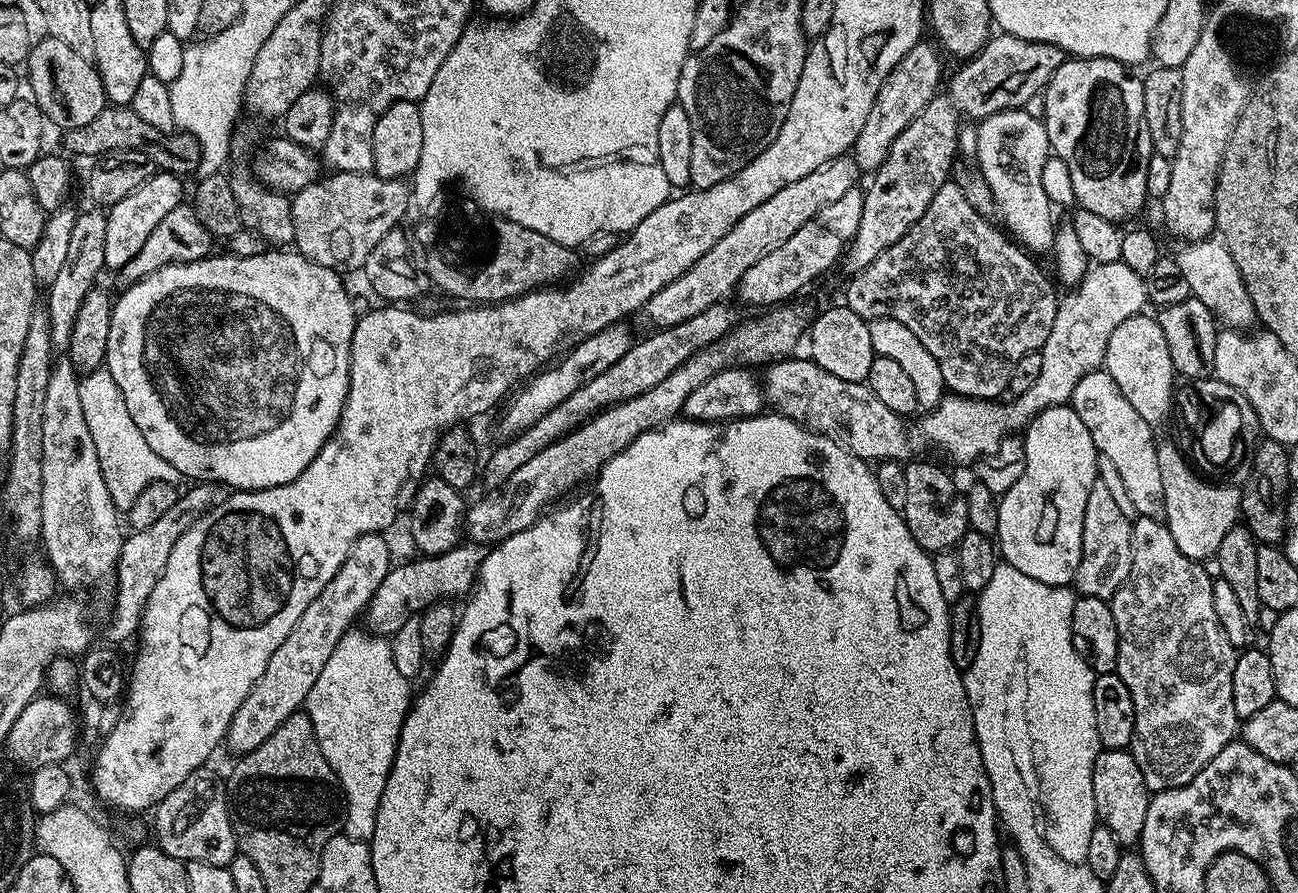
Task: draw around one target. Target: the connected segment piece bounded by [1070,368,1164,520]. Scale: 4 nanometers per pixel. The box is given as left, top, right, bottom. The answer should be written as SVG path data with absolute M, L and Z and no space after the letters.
M1102 368L1084 375L1075 387L1070 406L1085 423L1094 439L1097 453L1108 458L1117 467L1122 483L1130 494L1130 502L1134 502L1136 516L1164 520L1162 470L1159 470L1153 427L1124 398L1112 376Z

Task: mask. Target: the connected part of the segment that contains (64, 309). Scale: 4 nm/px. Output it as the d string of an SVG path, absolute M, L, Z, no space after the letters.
M92 210L96 212L81 211L74 222L74 231L70 237L70 246L66 253L66 263L62 265L58 278L54 278L54 282L47 285L48 301L46 307L48 310L48 321L50 322L50 330L52 331L52 346L56 350L64 350L68 347L68 339L70 338L70 330L74 326L74 318L78 318L78 306L82 306L82 298L86 298L86 294L97 283L96 275L102 272L104 268L104 254L106 242L106 222L107 215L100 210Z

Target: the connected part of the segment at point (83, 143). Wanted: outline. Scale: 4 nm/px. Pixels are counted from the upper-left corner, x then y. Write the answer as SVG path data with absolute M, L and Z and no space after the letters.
M107 106L92 122L65 131L62 137L64 137L65 153L73 152L76 156L99 158L108 152L138 150L146 153L157 169L177 174L195 173L196 164L200 161L200 147L190 133L177 131L167 136L162 130L154 130L154 126L142 122L142 118L134 114L131 106Z

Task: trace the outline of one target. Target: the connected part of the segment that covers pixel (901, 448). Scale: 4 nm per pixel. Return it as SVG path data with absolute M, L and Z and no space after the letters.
M810 358L796 359L777 360L763 369L764 399L773 413L790 418L809 432L830 438L830 442L842 446L842 450L860 460L904 462L913 455L912 440L904 425L907 424L905 417L878 402L867 383L846 382L846 378L838 378L830 374L830 370L822 370L822 366Z

